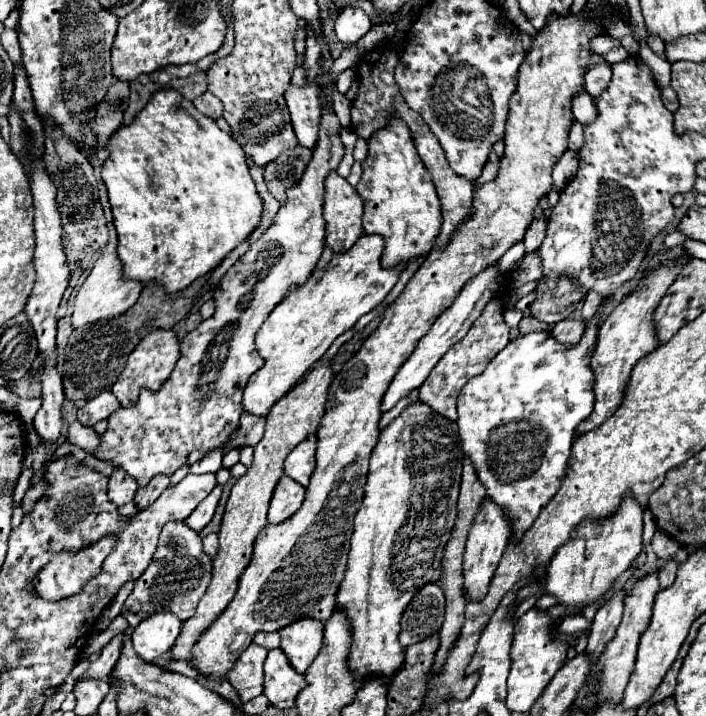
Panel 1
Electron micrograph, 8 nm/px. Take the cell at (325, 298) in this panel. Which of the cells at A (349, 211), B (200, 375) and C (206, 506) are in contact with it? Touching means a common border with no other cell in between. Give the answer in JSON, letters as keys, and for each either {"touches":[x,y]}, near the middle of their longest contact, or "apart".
{"A":{"touches":[349,248]},"B":{"touches":[259,329]},"C":"apart"}

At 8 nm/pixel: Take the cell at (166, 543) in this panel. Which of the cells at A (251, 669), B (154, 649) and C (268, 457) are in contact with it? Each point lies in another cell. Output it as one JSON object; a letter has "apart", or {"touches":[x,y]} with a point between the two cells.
{"A":"apart","B":{"touches":[158,612]},"C":{"touches":[203,593]}}

